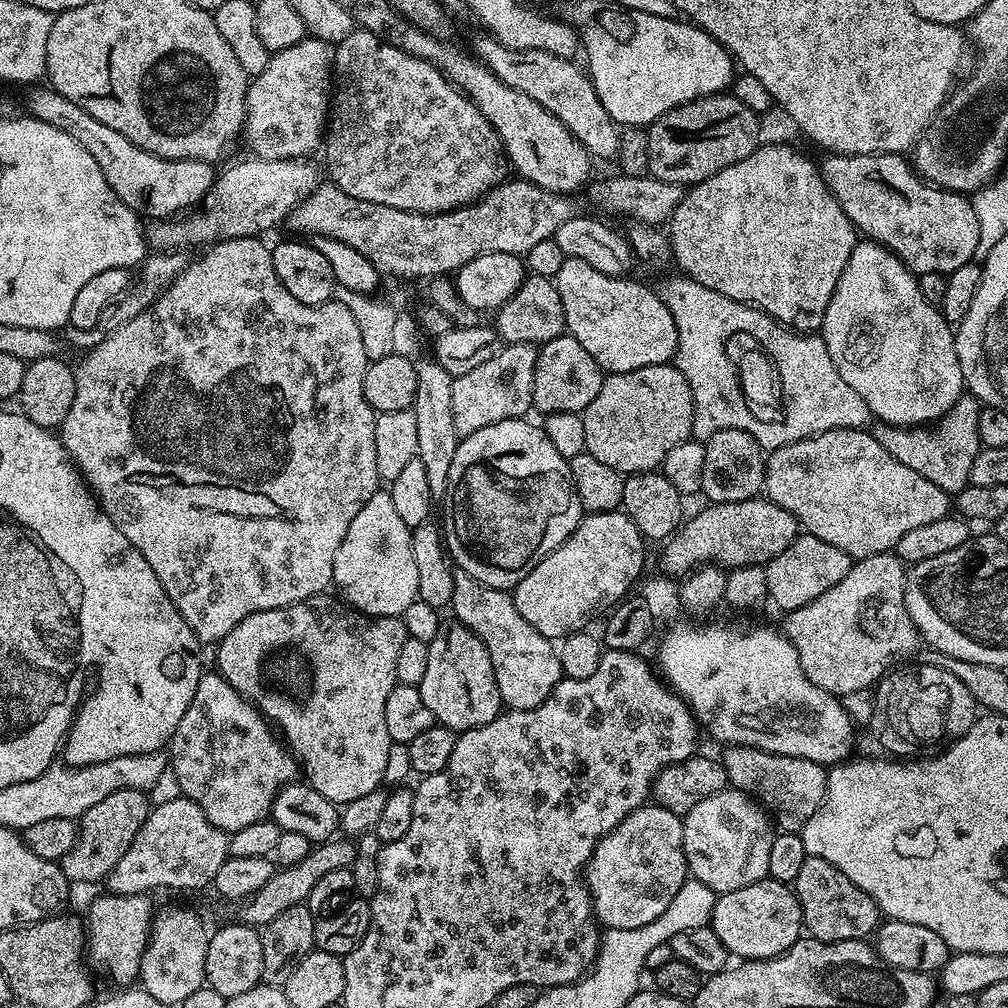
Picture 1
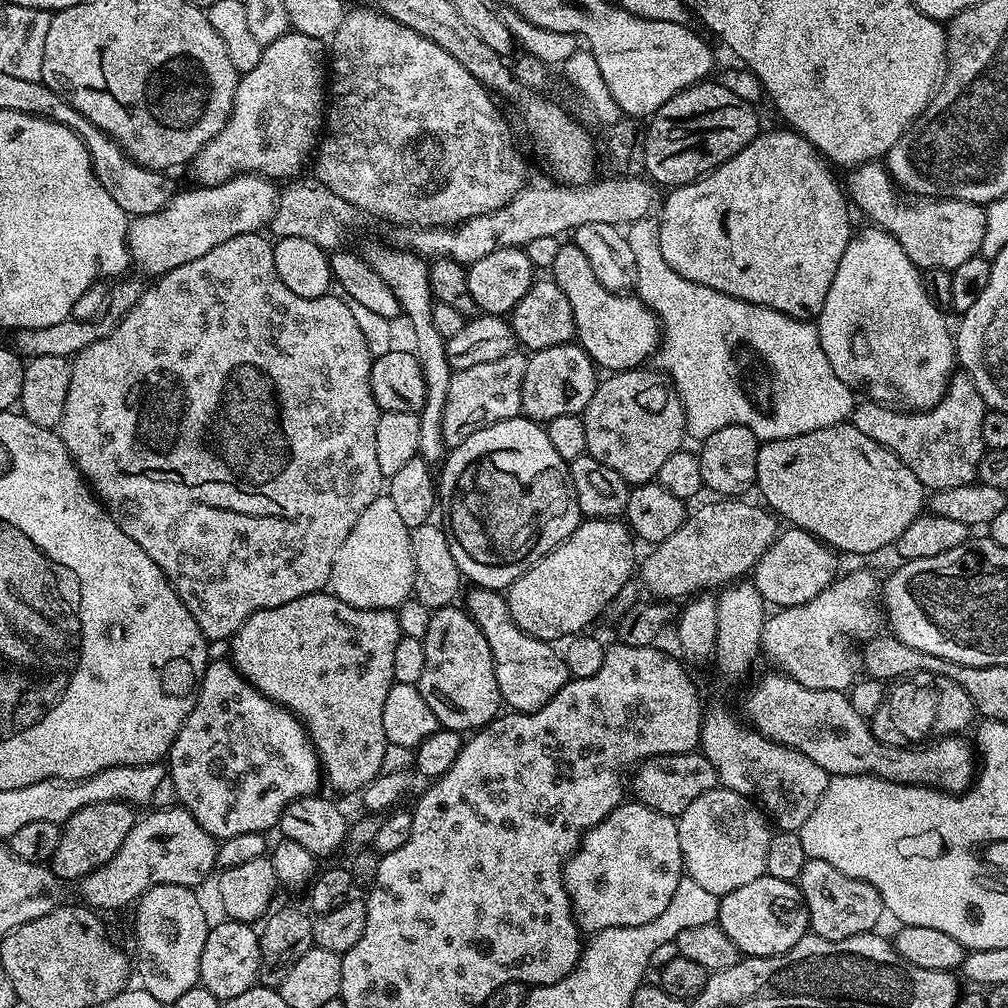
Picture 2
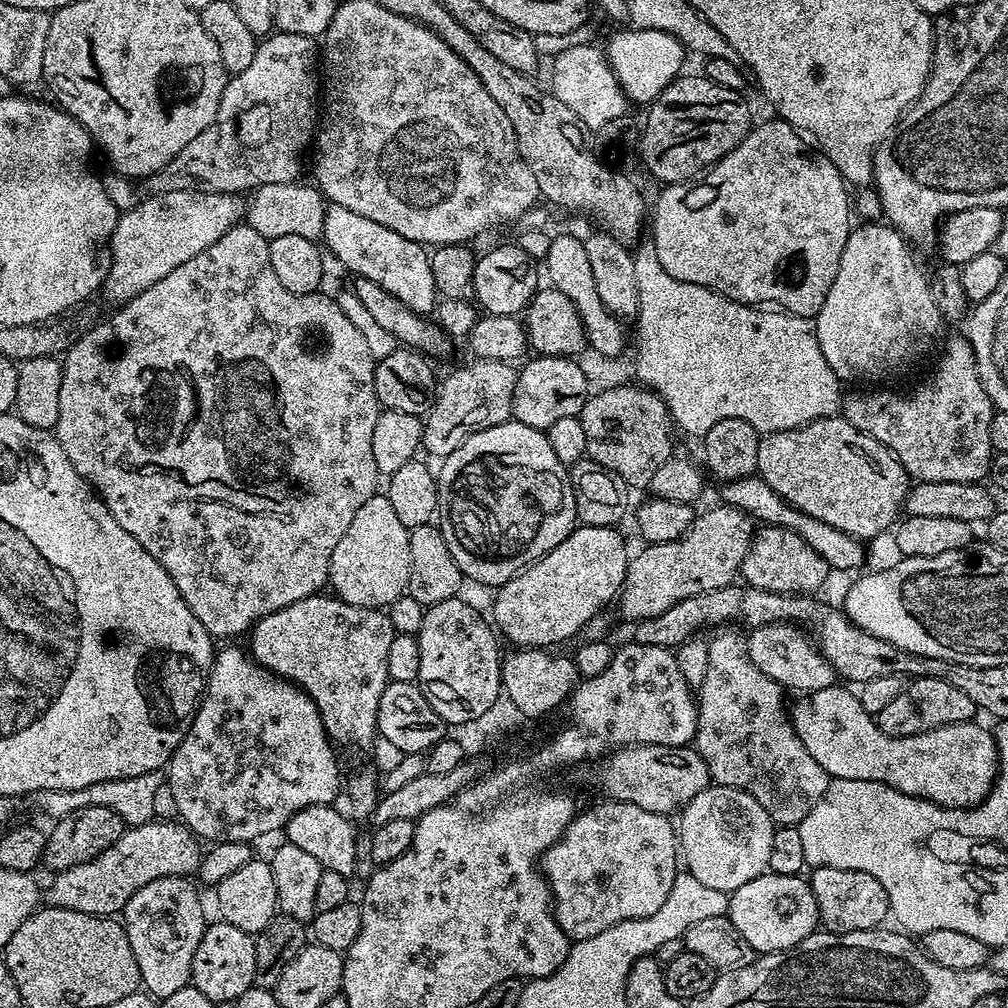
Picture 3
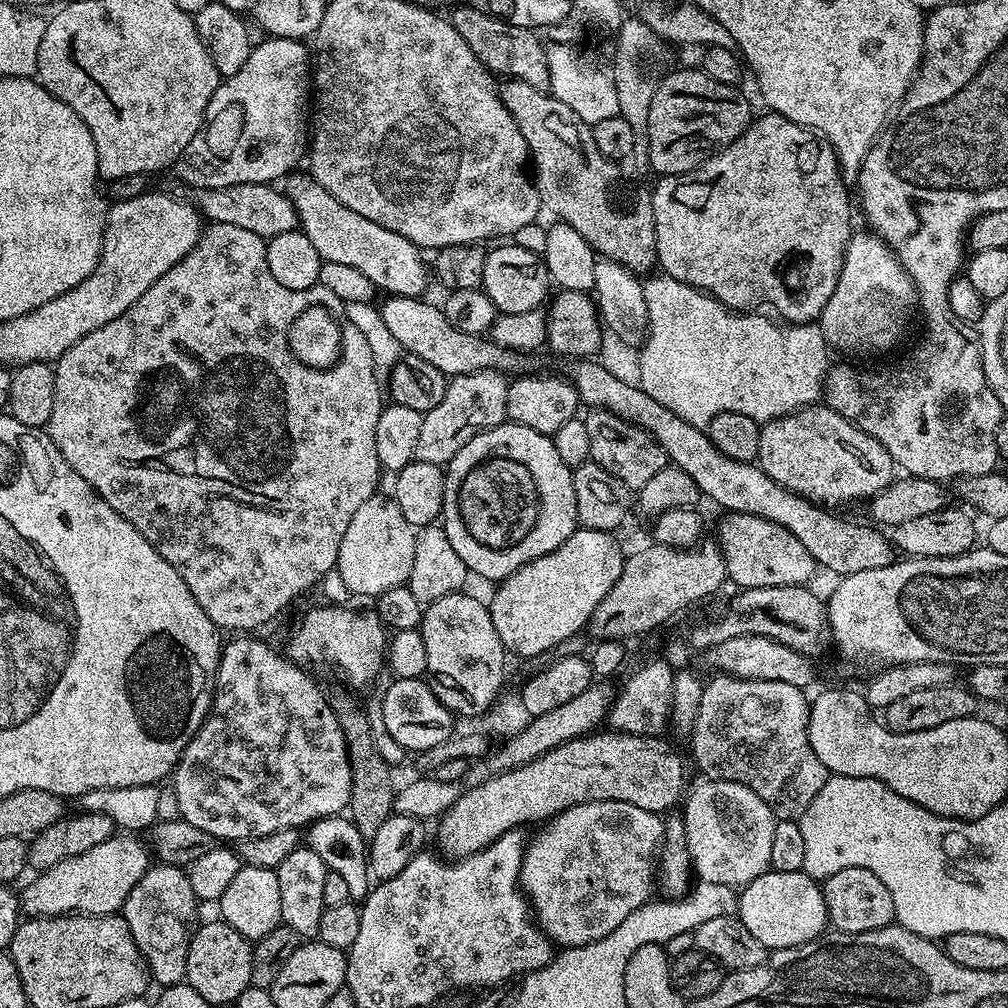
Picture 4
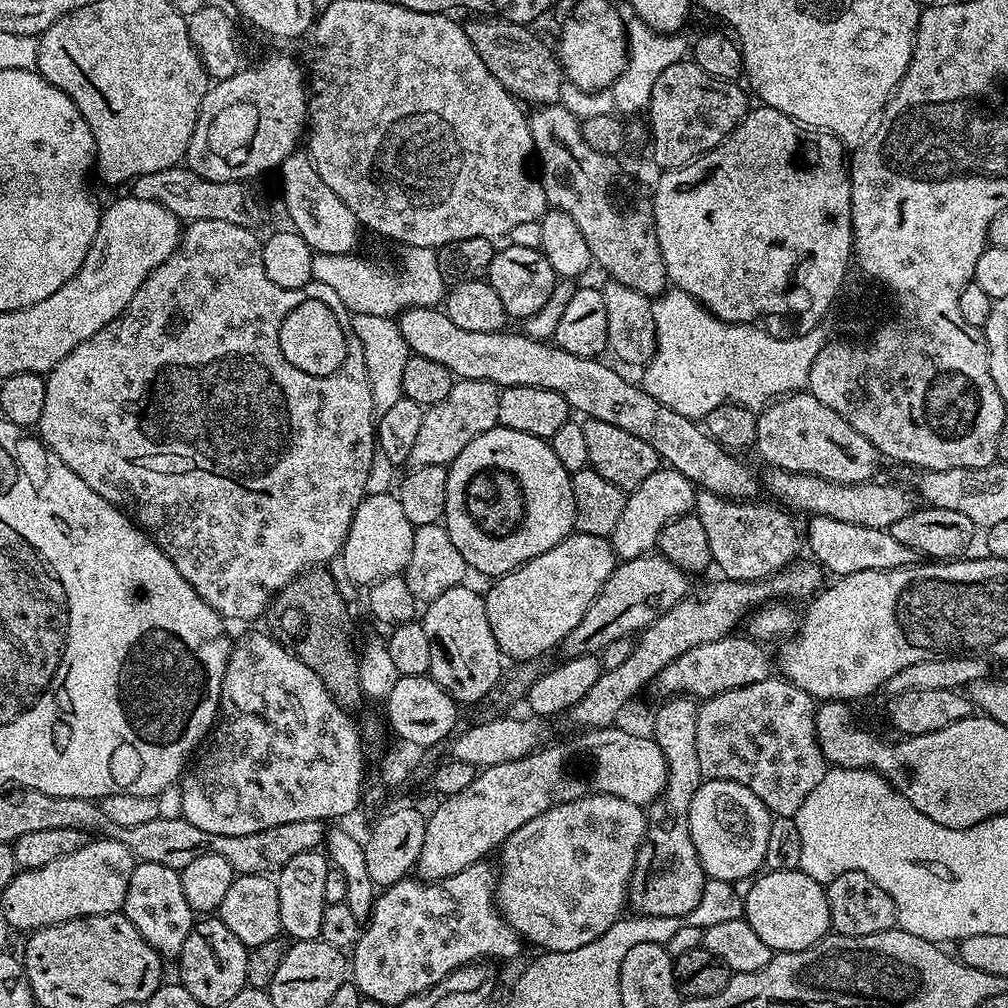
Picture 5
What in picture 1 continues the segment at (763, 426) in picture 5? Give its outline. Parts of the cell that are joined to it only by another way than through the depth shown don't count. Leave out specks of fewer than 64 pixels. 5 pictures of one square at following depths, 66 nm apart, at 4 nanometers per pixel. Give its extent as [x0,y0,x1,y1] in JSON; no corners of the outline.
[763,428,950,561]

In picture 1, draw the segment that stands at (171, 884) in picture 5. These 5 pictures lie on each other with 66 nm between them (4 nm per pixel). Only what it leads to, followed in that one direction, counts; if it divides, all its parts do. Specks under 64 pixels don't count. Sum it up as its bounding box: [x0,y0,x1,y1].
[139,908,209,1006]

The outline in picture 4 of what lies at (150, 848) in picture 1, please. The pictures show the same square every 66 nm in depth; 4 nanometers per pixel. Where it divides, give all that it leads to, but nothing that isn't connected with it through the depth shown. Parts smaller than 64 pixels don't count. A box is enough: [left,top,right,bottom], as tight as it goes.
[18,834,150,917]

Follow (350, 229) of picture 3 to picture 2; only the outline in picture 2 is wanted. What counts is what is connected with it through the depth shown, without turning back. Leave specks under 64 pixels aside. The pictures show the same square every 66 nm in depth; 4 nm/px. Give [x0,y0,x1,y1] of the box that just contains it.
[366,244,453,466]

